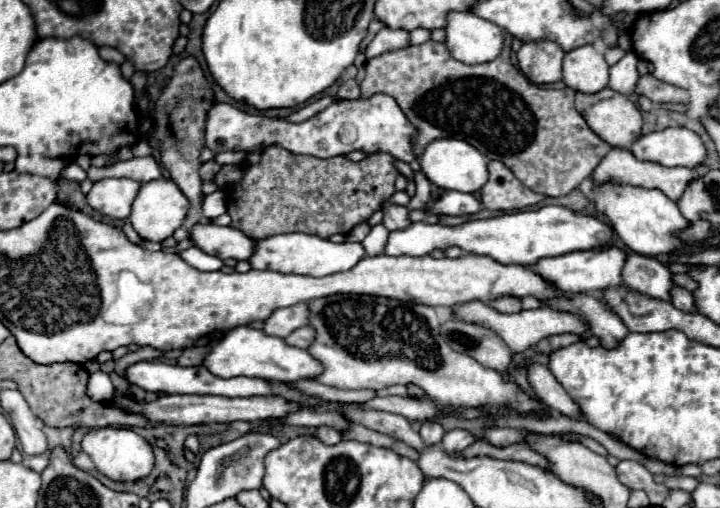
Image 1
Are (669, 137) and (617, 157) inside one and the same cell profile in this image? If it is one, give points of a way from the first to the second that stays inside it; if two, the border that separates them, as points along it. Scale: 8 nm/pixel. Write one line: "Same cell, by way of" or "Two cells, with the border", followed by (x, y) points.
Two cells, with the border (630, 149), (630, 152), (640, 160), (658, 162), (662, 166), (684, 167), (694, 170)

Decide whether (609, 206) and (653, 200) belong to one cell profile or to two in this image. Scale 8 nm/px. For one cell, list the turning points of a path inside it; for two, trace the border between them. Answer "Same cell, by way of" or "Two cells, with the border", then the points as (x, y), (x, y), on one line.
Same cell, by way of (631, 207)

